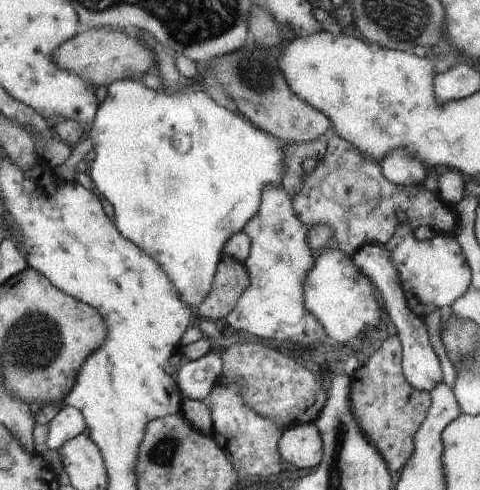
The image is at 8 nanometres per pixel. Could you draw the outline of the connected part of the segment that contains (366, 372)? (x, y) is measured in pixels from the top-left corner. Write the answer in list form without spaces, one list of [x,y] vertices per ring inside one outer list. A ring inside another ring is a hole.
[[[395,334],[350,375],[349,404],[354,419],[392,473],[400,471],[413,452],[413,435],[420,429],[431,406],[431,395],[412,387],[404,377],[402,354]]]

